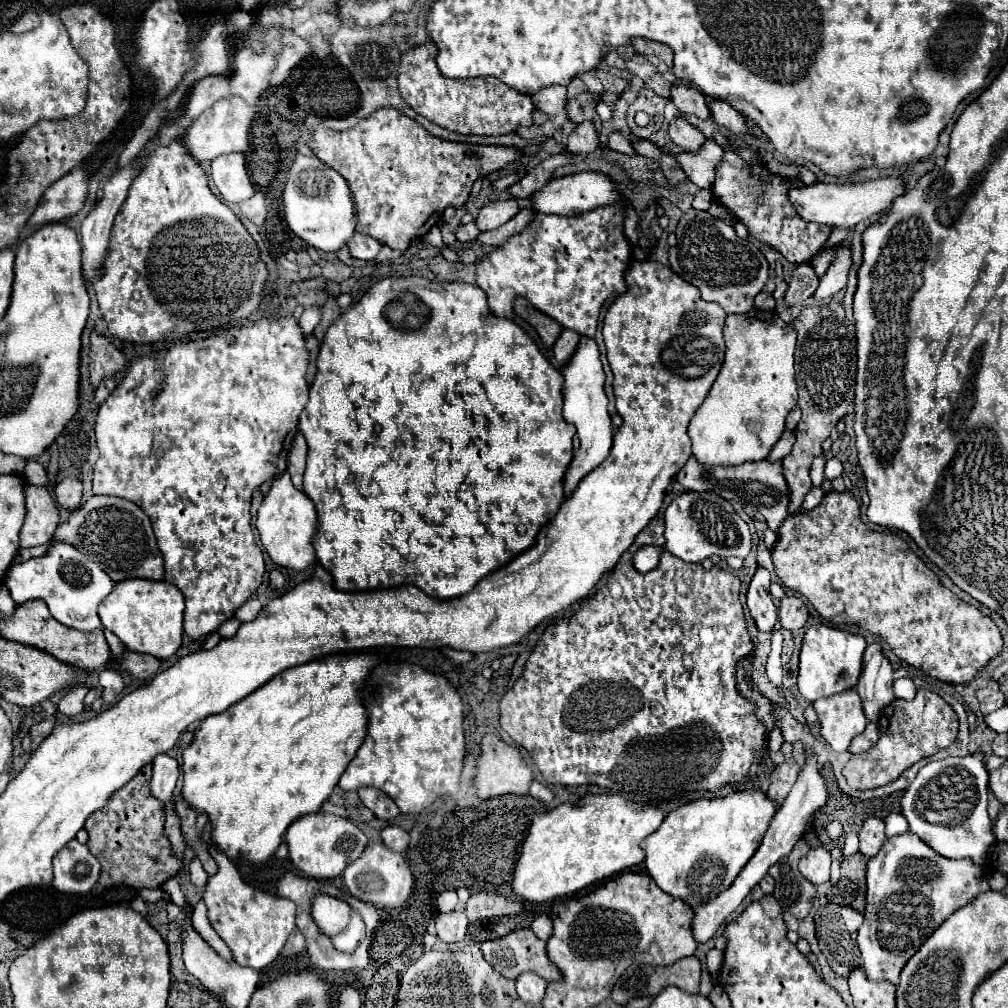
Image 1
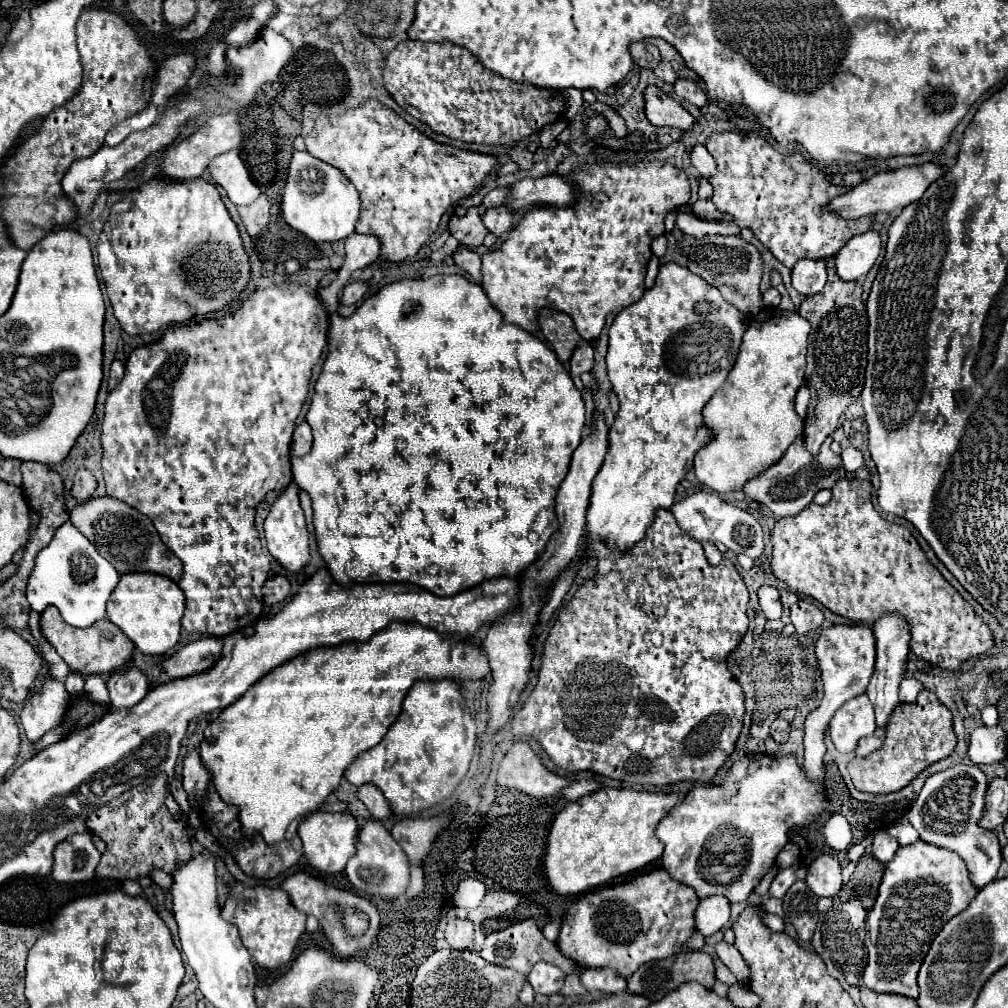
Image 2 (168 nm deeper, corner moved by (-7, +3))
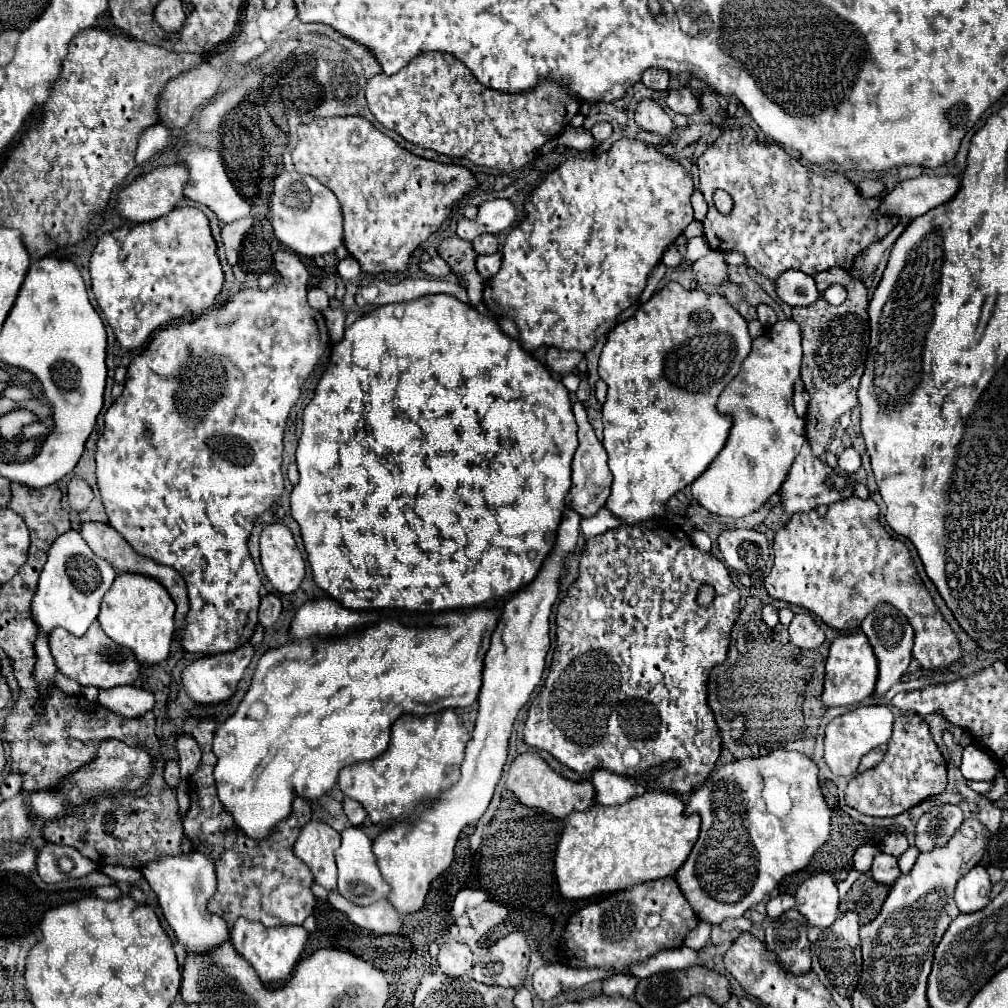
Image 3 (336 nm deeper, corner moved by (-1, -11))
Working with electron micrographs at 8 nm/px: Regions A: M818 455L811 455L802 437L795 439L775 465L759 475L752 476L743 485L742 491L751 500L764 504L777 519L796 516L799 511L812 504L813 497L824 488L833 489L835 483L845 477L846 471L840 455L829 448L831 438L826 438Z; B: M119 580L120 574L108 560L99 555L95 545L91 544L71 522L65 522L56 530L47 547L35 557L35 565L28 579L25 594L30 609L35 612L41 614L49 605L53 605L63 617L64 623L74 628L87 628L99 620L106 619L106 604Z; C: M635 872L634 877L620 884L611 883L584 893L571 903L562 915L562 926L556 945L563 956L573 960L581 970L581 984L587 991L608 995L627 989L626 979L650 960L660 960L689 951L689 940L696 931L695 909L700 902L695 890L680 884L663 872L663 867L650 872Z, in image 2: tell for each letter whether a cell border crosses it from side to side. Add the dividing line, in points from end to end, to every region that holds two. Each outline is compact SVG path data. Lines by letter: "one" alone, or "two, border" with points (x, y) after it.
A: one
B: one
C: two, border (581, 971), (587, 968), (611, 967), (625, 979)

